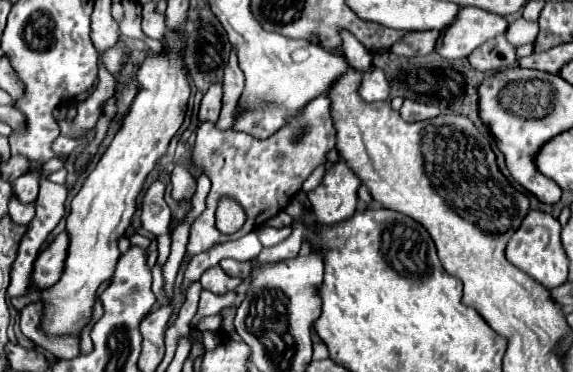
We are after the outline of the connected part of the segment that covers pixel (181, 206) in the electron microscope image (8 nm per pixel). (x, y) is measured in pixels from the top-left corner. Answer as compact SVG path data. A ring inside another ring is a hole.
M169 184L166 188L164 199L167 201L167 205L171 207L171 225L169 225L169 233L177 227L177 225L181 225L185 219L187 219L187 215L191 213L191 209L193 209L193 205L191 205L191 201L175 201L173 197L171 197L171 184Z

